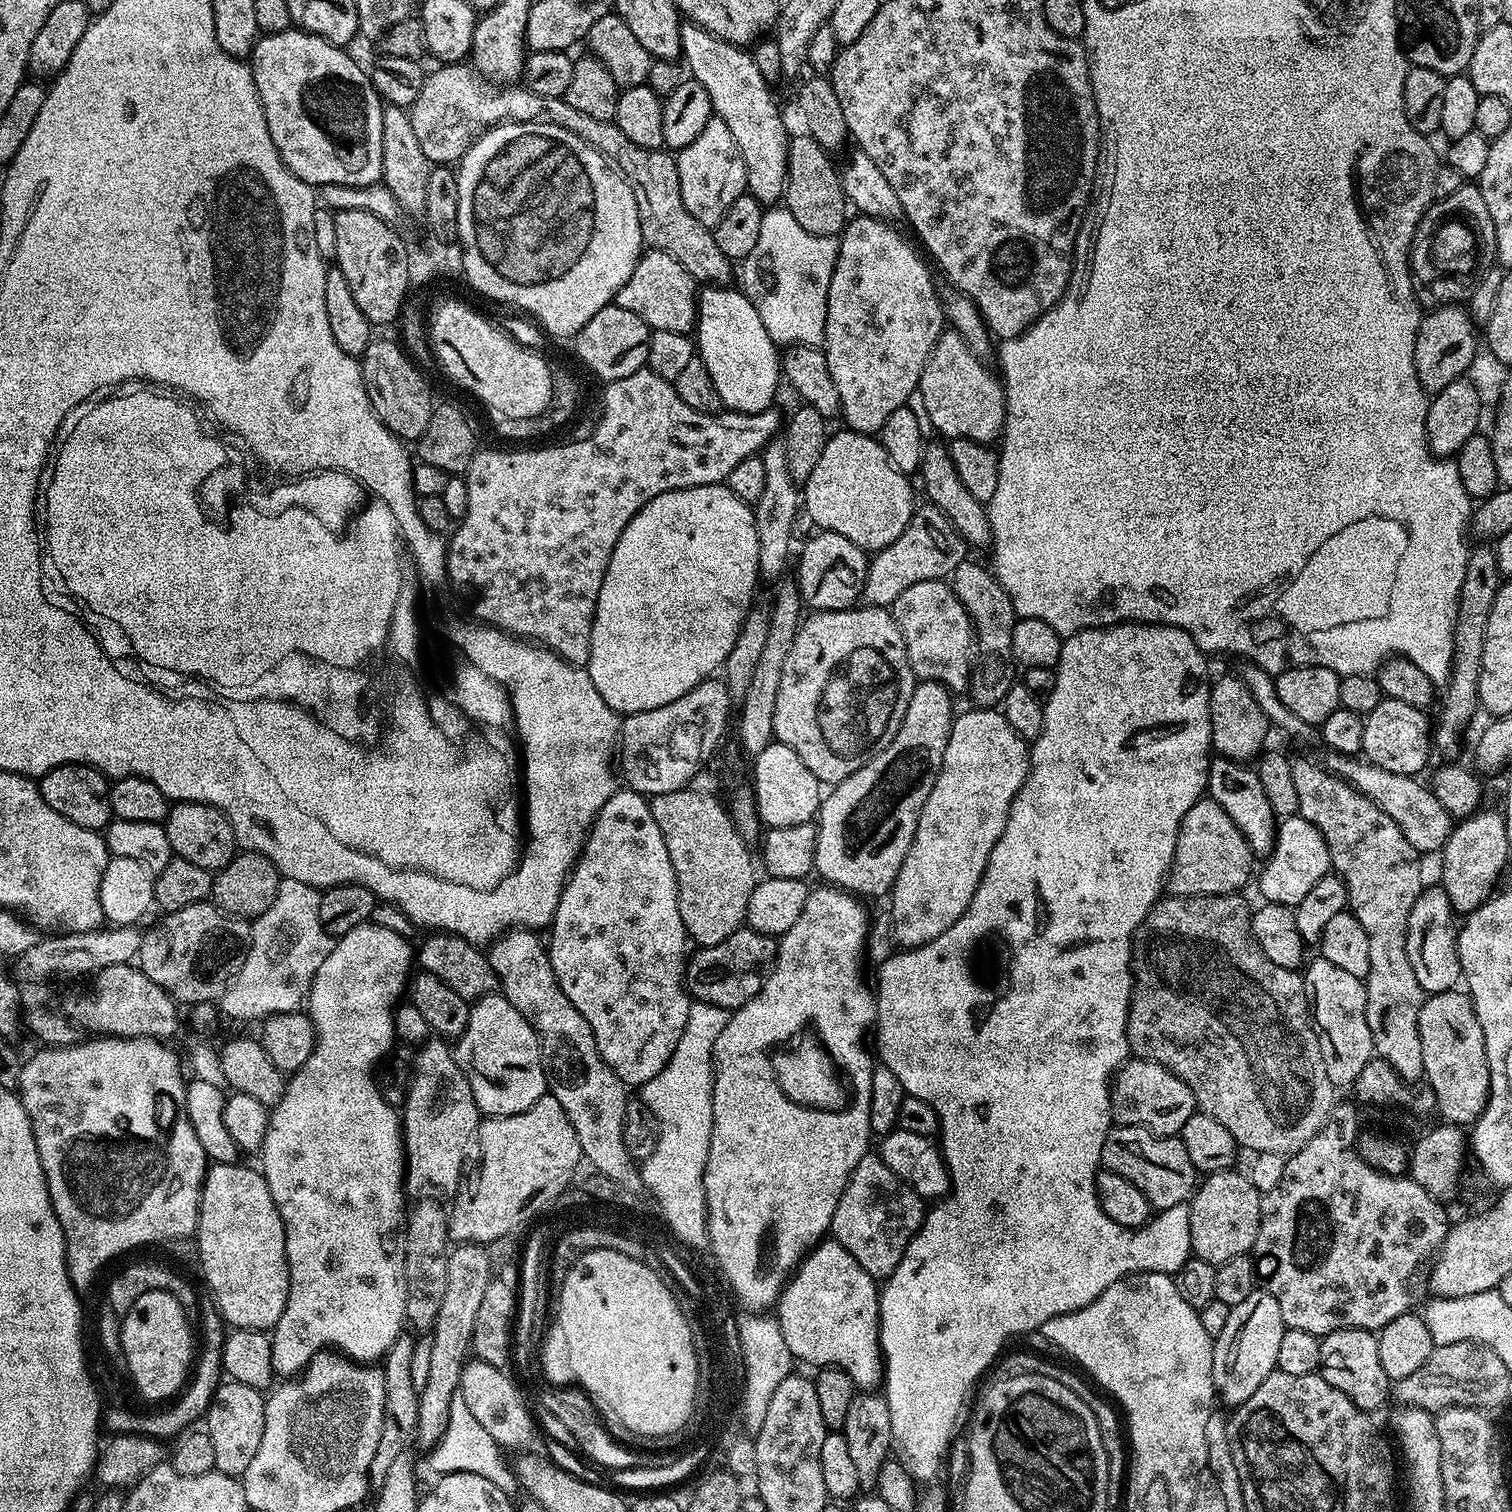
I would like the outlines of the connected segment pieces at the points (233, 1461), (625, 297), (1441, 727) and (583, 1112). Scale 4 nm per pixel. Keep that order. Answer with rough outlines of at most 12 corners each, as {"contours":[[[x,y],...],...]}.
{"contours":[[[225,1379],[206,1417],[215,1471],[243,1477],[262,1446],[261,1389]],[[648,250],[618,290],[652,332],[691,333],[698,282]],[[1496,549],[1469,551],[1452,669],[1434,748],[1456,758],[1480,708],[1486,622],[1502,577]],[[535,931],[497,936],[499,991],[540,1040],[578,1144],[616,1148],[630,1099]]]}

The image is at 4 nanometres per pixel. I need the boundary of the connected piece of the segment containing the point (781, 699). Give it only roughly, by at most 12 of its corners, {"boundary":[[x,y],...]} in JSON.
{"boundary":[[888,608],[803,617],[782,666],[772,735],[821,785],[854,767],[820,740],[817,696],[858,646],[894,657],[903,712],[918,679]]}

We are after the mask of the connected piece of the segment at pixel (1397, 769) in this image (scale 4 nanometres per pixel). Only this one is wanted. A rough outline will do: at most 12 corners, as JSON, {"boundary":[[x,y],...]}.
{"boundary":[[1382,698],[1364,717],[1363,759],[1419,777],[1429,713]]}

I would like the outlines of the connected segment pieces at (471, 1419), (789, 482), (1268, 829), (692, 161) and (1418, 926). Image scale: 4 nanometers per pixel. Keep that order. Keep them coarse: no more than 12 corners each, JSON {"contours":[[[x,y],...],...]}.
{"contours":[[[457,1392],[429,1451],[435,1475],[479,1474],[509,1498],[519,1480]],[[783,439],[765,446],[754,506],[761,581],[785,575],[802,496]],[[1217,755],[1206,792],[1253,857],[1276,844],[1278,818],[1255,767]],[[726,122],[675,157],[682,206],[715,229],[748,187]],[[1443,887],[1410,906],[1406,954],[1426,994],[1462,980]]]}

